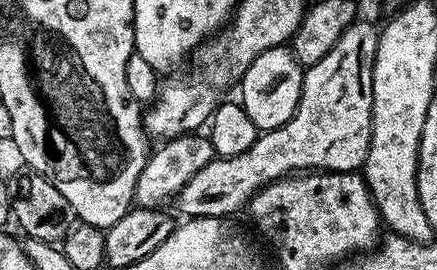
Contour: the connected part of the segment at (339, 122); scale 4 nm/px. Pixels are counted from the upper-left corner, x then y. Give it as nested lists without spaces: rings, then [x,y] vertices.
[[[364,18],[343,30],[339,42],[335,42],[335,46],[331,46],[331,50],[327,50],[327,54],[323,54],[319,62],[304,69],[299,106],[286,124],[270,132],[260,133],[257,141],[247,150],[243,150],[243,154],[214,158],[195,173],[191,185],[192,215],[232,217],[232,212],[237,212],[240,208],[242,211],[260,188],[290,174],[304,174],[314,170],[357,172],[364,169],[373,125],[373,67],[378,35],[378,29],[373,29]]]

